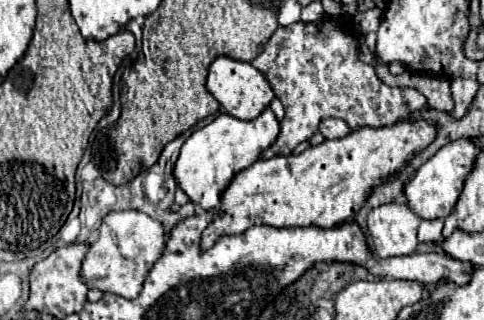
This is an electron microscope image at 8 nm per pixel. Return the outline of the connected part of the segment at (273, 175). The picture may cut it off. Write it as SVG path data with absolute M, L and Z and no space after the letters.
M398 121L392 127L362 127L342 139L324 141L300 155L258 159L248 169L236 173L220 195L222 215L202 233L200 249L208 251L222 235L238 235L254 225L270 227L320 227L330 229L352 219L362 207L372 187L400 171L406 161L428 147L436 129L424 121Z

